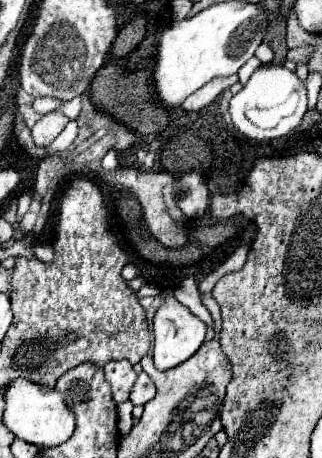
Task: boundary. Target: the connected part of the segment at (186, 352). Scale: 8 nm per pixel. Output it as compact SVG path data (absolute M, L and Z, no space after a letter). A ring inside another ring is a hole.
M162 290L162 304L154 316L152 328L154 328L154 366L156 370L170 370L178 364L182 364L184 360L188 360L204 342L204 334L206 334L206 324L202 320L198 320L186 306L182 306L176 298L174 292Z

